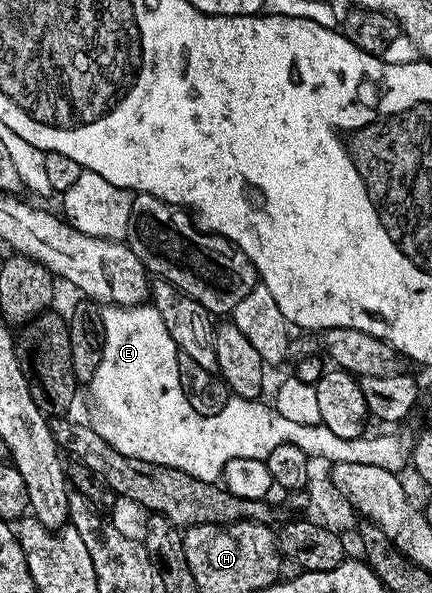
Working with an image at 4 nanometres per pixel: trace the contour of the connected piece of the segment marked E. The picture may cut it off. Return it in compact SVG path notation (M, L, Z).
M144 302L134 307L106 305L101 308L101 312L104 353L100 357L100 369L96 369L96 377L92 377L88 384L90 399L94 402L92 426L96 433L100 433L100 437L104 437L104 441L108 441L108 445L112 445L112 449L124 453L129 459L180 469L205 483L218 483L228 461L236 457L264 461L272 453L272 449L277 449L280 445L297 445L304 449L306 455L326 457L332 464L380 465L395 473L401 472L401 467L411 462L415 436L406 431L399 435L374 435L371 439L361 437L345 440L344 437L336 437L323 423L304 425L288 421L269 402L237 397L230 398L224 409L215 415L195 413L180 385L178 346L176 341L172 341L168 328L164 326L164 317L160 317L158 310L149 302Z

